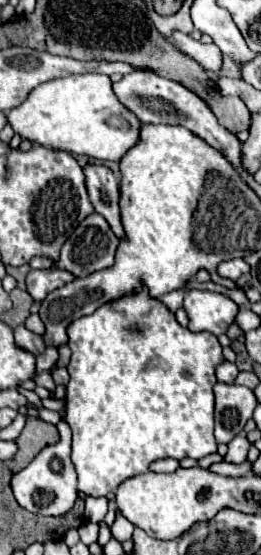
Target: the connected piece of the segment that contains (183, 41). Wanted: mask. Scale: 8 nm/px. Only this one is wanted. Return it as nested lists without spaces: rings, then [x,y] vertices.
[[[173,31],[167,37],[169,43],[173,43],[183,55],[189,55],[193,61],[197,61],[205,71],[215,73],[221,67],[221,51],[217,45],[203,45],[201,41],[193,39],[191,35],[185,35],[181,31]]]

